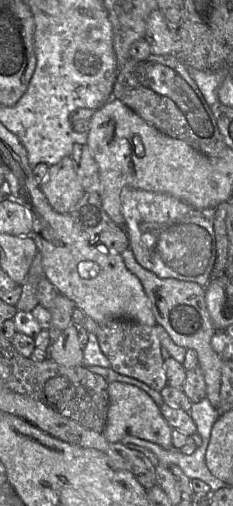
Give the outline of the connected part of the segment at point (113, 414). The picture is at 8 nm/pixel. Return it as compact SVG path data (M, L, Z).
M110 382L108 383L108 395L109 408L102 434L109 443L121 442L123 438L133 436L158 444L166 450L174 449L172 428L148 393L134 385Z

